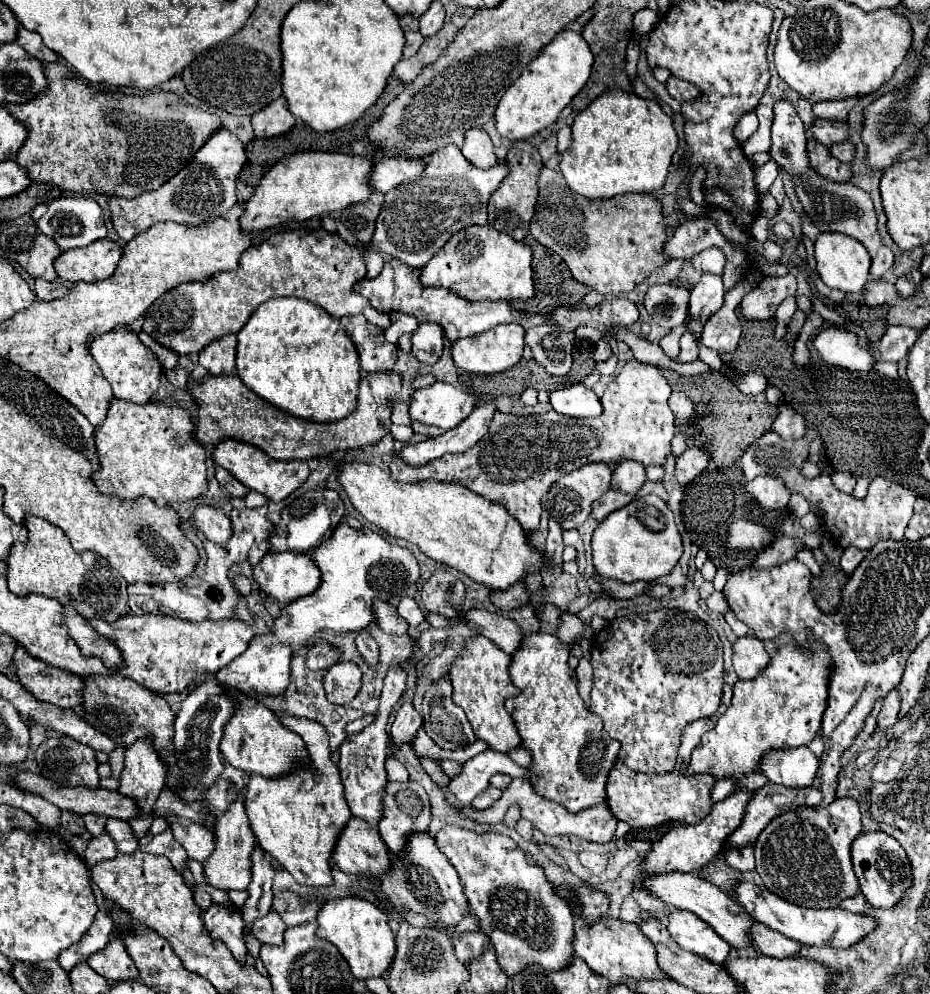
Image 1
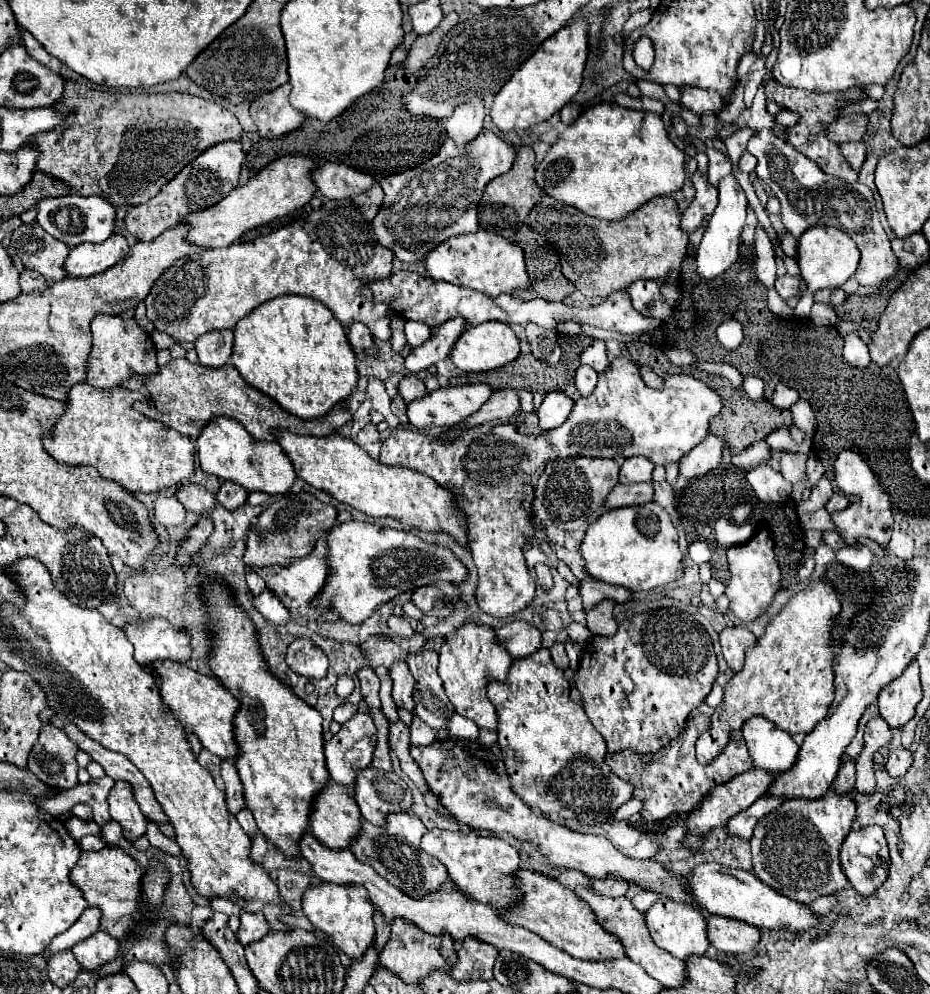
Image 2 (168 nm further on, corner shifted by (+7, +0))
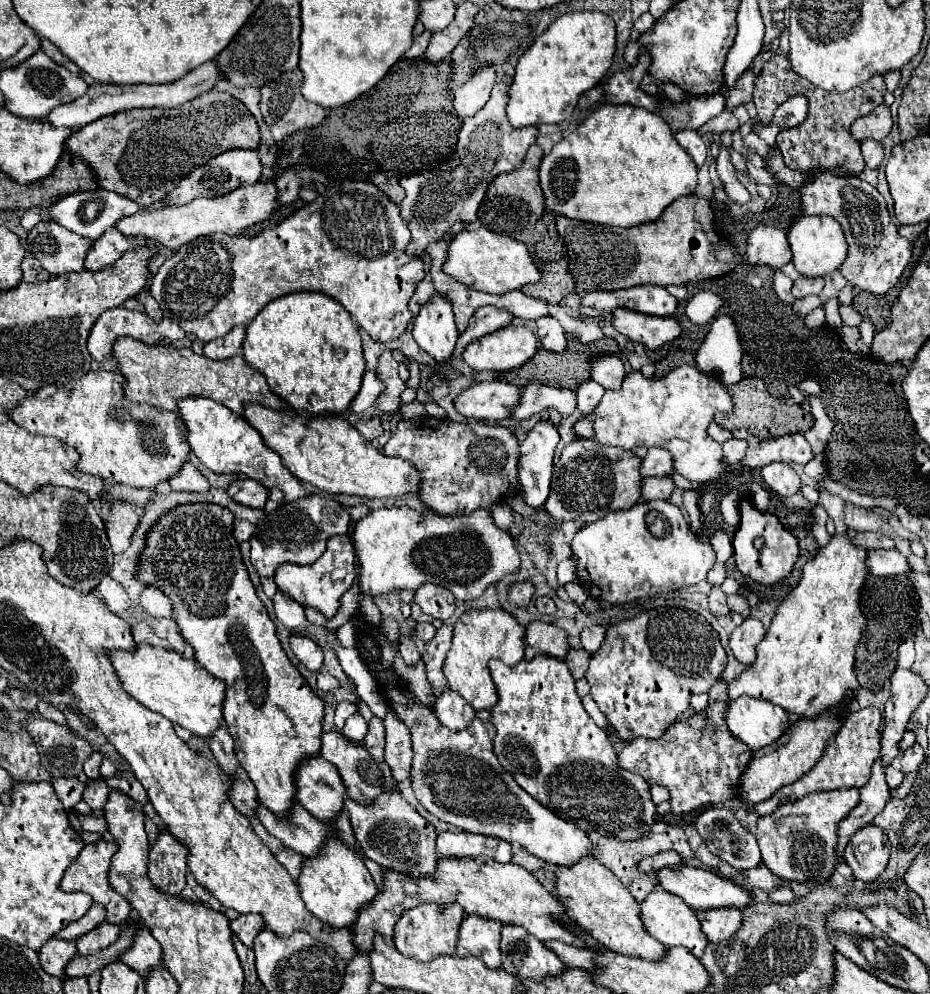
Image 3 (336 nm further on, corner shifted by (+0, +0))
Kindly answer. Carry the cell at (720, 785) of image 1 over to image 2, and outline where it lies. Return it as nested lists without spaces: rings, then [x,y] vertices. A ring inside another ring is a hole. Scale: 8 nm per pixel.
[[[764,717],[748,719],[744,723],[742,735],[756,769],[780,775],[782,771],[790,771],[790,767],[794,767],[800,747],[788,733],[778,731]]]

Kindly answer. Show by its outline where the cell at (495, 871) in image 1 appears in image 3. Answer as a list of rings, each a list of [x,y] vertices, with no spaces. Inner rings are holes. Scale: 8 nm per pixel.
[[[439,833],[437,835],[437,853],[443,857],[477,857],[487,855],[499,863],[509,863],[513,857],[511,845],[497,837],[473,835],[473,833]]]

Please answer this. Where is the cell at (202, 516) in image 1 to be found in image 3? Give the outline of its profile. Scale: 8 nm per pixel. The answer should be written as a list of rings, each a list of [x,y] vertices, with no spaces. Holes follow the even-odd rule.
[[[185,461],[181,471],[173,479],[169,479],[169,485],[175,491],[199,491],[199,493],[205,493],[209,489],[209,481],[189,461]]]

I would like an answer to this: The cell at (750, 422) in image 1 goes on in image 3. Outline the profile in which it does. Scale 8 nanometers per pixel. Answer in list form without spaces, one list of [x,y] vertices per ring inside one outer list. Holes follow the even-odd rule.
[[[759,377],[741,379],[733,387],[727,387],[727,391],[735,403],[733,411],[727,415],[715,415],[715,419],[713,419],[723,429],[729,429],[729,431],[731,429],[747,429],[757,439],[769,439],[769,437],[779,437],[779,435],[787,435],[787,433],[805,433],[813,427],[813,417],[809,413],[803,413],[801,405],[793,403],[789,397],[781,399],[781,397],[771,395]]]

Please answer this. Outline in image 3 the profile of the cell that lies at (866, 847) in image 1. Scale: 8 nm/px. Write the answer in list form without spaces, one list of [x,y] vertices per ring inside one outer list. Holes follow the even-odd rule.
[[[867,825],[857,831],[845,847],[845,863],[853,869],[853,875],[865,883],[879,877],[889,861],[891,843],[887,833],[877,825]]]

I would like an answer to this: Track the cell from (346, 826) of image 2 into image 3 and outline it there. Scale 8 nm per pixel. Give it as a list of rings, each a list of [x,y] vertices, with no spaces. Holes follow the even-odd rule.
[[[321,755],[309,757],[297,767],[297,801],[317,819],[327,821],[343,809],[345,787],[337,769]]]

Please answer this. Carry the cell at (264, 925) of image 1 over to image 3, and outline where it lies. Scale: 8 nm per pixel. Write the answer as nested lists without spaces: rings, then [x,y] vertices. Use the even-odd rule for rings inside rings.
[[[255,913],[239,915],[235,921],[231,921],[231,929],[241,939],[241,943],[245,943],[247,947],[253,947],[253,939],[263,929],[263,917]]]

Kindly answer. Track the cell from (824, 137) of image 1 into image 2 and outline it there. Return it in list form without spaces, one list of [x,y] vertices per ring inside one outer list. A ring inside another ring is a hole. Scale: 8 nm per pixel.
[[[850,115],[850,117],[840,117],[830,127],[826,127],[826,137],[834,143],[844,143],[844,141],[860,141],[864,131],[866,131],[868,117],[866,115]]]

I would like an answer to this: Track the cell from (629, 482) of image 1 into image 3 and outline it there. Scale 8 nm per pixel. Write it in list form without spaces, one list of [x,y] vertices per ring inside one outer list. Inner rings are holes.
[[[653,447],[647,451],[647,457],[641,465],[641,475],[643,477],[663,477],[669,475],[673,471],[673,457],[669,455],[669,451],[665,451],[663,447]]]

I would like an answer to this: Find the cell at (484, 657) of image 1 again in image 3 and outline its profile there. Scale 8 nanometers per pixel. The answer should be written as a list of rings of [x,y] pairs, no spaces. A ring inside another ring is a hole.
[[[501,607],[495,609],[471,609],[465,611],[453,633],[453,645],[443,663],[443,675],[453,691],[457,691],[473,709],[491,709],[497,703],[495,683],[489,675],[489,659],[501,659],[507,665],[515,665],[523,659],[525,627],[519,625],[511,613]]]

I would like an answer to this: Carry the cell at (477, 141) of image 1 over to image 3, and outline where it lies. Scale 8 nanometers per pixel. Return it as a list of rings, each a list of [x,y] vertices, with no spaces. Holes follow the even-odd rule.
[[[481,65],[467,83],[457,87],[455,95],[455,111],[459,117],[469,117],[475,115],[489,99],[491,87],[495,83],[495,67],[493,65]]]

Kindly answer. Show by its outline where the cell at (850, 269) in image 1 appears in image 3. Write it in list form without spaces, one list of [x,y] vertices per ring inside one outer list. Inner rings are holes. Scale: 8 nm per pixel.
[[[827,215],[795,217],[787,231],[787,239],[789,239],[791,253],[793,253],[793,265],[805,277],[823,277],[839,269],[847,257],[847,241],[841,231],[841,225],[833,217],[827,217]]]

